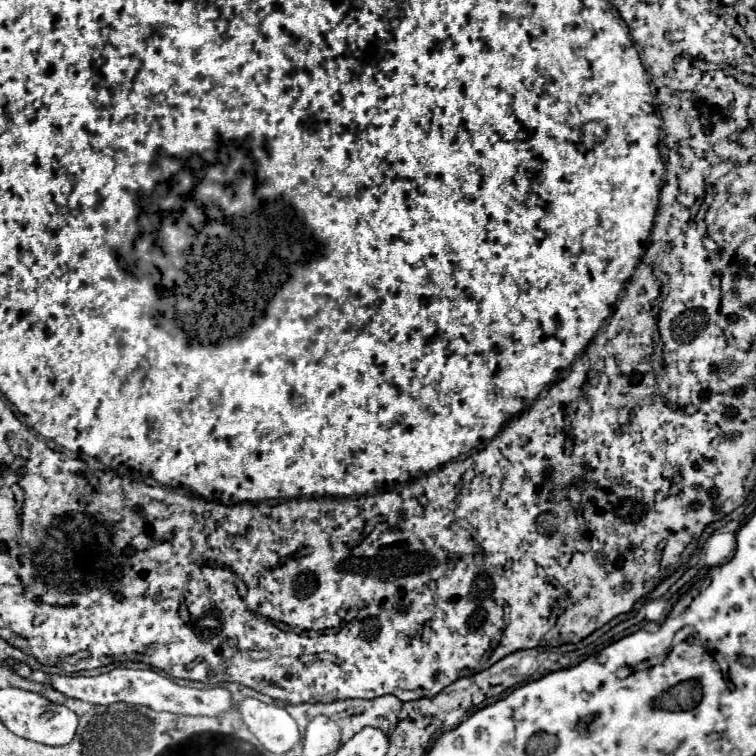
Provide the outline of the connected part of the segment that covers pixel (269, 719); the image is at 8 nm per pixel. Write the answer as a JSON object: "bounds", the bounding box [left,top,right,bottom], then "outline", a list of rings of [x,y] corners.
{"bounds":[235,698,299,754],"outline":[[[243,698],[235,710],[265,750],[285,754],[299,742],[299,728],[285,708],[265,704],[257,698]]]}

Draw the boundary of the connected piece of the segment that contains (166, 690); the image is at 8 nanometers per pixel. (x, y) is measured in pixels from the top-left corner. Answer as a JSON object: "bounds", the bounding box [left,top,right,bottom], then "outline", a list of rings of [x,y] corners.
{"bounds":[11,662,233,716],"outline":[[[11,662],[13,670],[23,676],[23,678],[33,678],[37,682],[47,682],[55,690],[63,692],[69,698],[79,698],[91,704],[113,704],[113,702],[127,702],[127,704],[137,704],[137,706],[149,706],[153,710],[163,710],[163,712],[173,712],[173,714],[193,714],[193,716],[219,716],[225,714],[227,710],[233,708],[233,700],[227,690],[223,688],[209,688],[209,690],[199,690],[199,688],[189,688],[189,686],[179,686],[177,682],[161,676],[155,670],[131,670],[131,668],[115,668],[99,676],[45,676],[43,672],[31,670],[23,662]]]}

